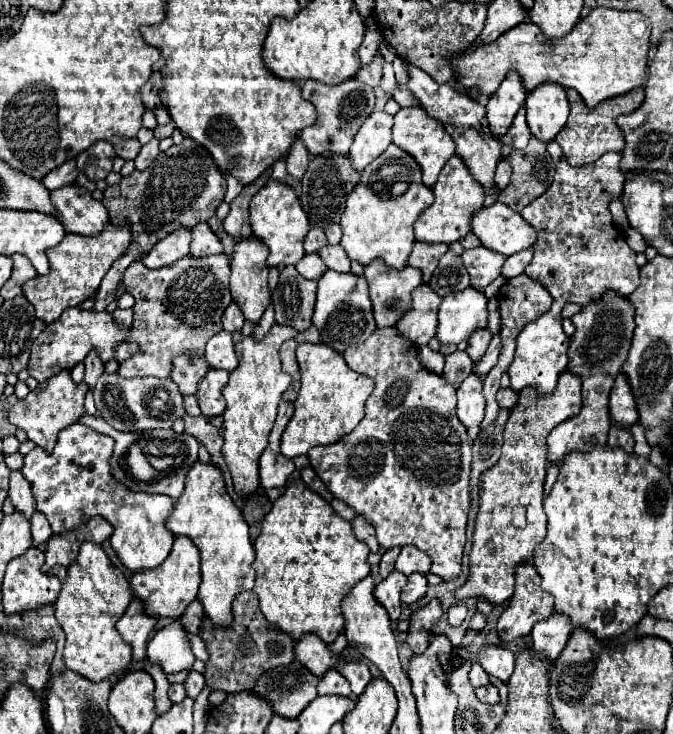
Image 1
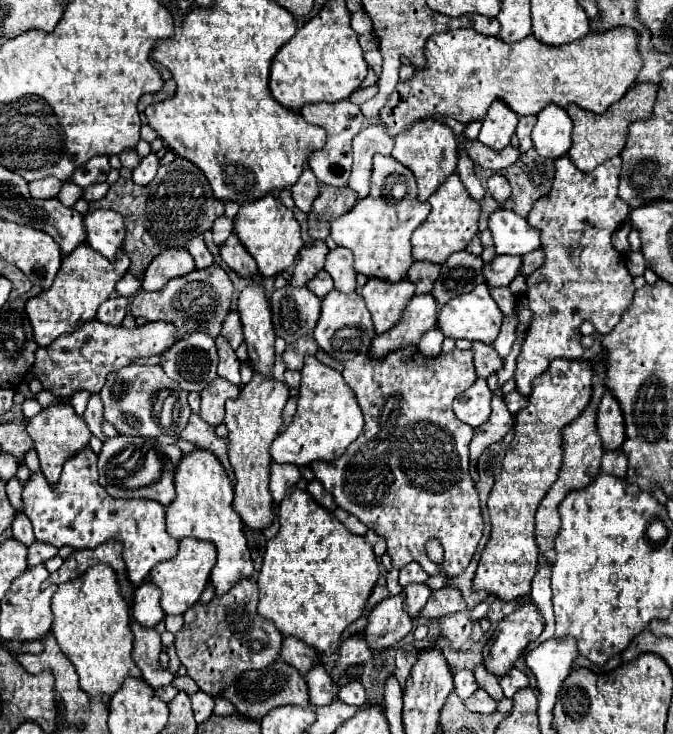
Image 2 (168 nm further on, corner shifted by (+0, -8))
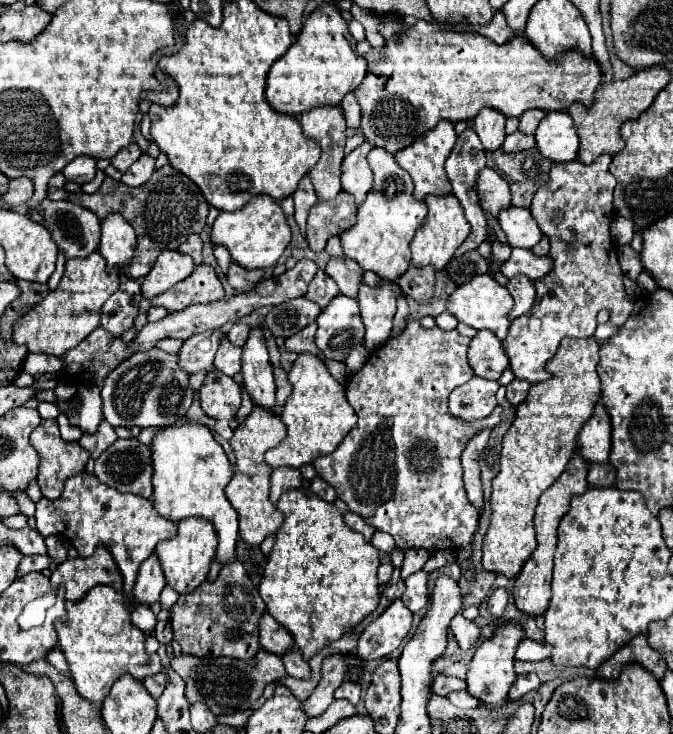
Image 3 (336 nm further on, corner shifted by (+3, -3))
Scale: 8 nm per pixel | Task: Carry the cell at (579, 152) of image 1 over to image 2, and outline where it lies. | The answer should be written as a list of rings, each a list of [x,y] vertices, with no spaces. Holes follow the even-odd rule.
[[[645,82],[645,84],[635,84],[627,94],[625,98],[621,98],[619,102],[615,102],[613,106],[607,108],[605,114],[593,114],[593,112],[587,112],[575,104],[567,106],[565,110],[569,112],[571,120],[573,120],[573,144],[571,144],[571,150],[567,152],[567,156],[571,158],[571,162],[583,170],[583,172],[591,172],[595,170],[595,166],[603,164],[605,160],[617,156],[623,146],[625,146],[625,136],[627,136],[627,126],[635,120],[641,120],[641,118],[647,118],[653,110],[653,102],[655,102],[655,96],[657,96],[657,84],[651,84],[651,82]]]

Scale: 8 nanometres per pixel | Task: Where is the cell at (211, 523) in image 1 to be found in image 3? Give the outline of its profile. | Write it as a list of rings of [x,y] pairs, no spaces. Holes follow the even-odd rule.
[[[176,421],[168,427],[162,427],[152,443],[152,485],[154,485],[154,507],[160,515],[180,521],[184,517],[204,517],[212,521],[218,535],[218,553],[216,559],[220,565],[228,565],[234,559],[234,547],[238,539],[238,513],[224,495],[224,487],[232,479],[232,465],[214,439],[206,425],[196,421]]]

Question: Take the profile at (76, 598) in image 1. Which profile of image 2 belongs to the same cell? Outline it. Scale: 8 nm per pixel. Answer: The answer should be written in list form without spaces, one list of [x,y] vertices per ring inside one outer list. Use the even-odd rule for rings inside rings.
[[[95,564],[87,574],[59,586],[53,596],[53,636],[79,674],[79,686],[89,696],[115,694],[127,676],[141,676],[131,660],[133,634],[129,628],[129,606],[119,594],[119,580],[111,566]]]

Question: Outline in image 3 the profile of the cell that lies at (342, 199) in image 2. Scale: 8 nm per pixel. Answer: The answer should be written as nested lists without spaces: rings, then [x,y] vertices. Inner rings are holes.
[[[342,191],[332,201],[320,201],[312,207],[308,217],[308,245],[312,251],[324,251],[330,237],[340,235],[356,223],[354,197]]]

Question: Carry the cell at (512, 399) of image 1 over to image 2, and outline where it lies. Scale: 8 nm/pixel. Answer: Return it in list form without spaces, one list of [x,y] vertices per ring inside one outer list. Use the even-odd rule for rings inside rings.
[[[513,390],[511,394],[505,396],[505,404],[507,404],[507,408],[509,408],[511,414],[517,414],[519,410],[523,410],[527,406],[527,398],[521,396],[517,390]]]

